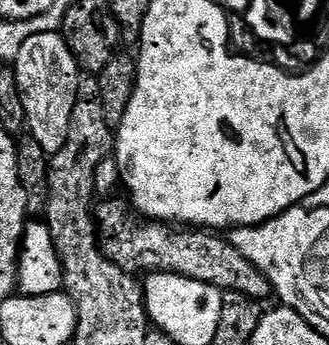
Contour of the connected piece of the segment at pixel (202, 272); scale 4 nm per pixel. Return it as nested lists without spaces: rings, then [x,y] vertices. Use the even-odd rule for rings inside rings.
[[[125,198],[106,199],[94,208],[94,221],[98,229],[98,244],[120,269],[131,273],[153,273],[170,271],[183,275],[192,281],[211,283],[219,291],[235,291],[259,301],[271,298],[270,282],[240,249],[231,245],[229,238],[220,236],[210,229],[195,229],[189,225],[175,225],[161,221],[151,221],[132,210]],[[122,235],[130,235],[130,244],[122,240]]]

